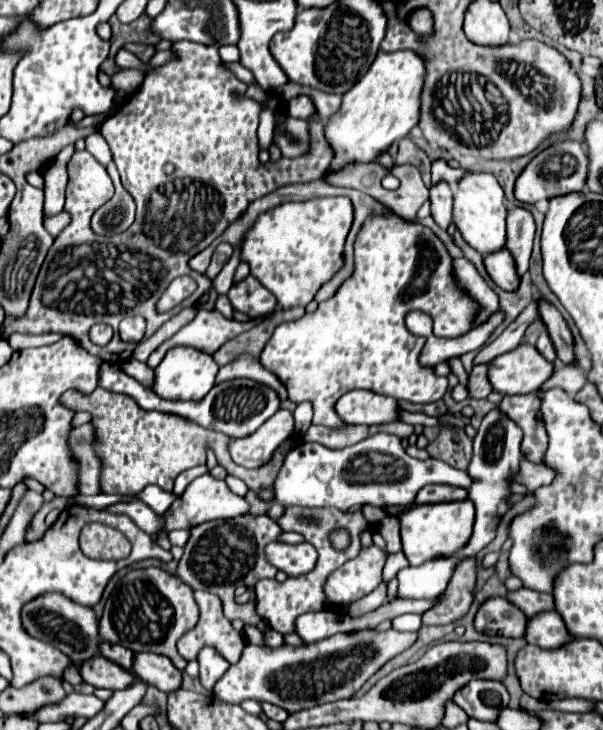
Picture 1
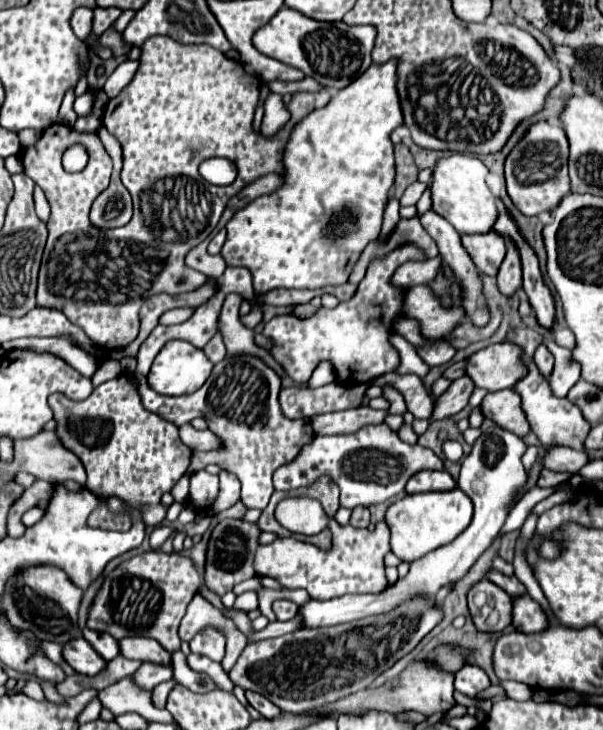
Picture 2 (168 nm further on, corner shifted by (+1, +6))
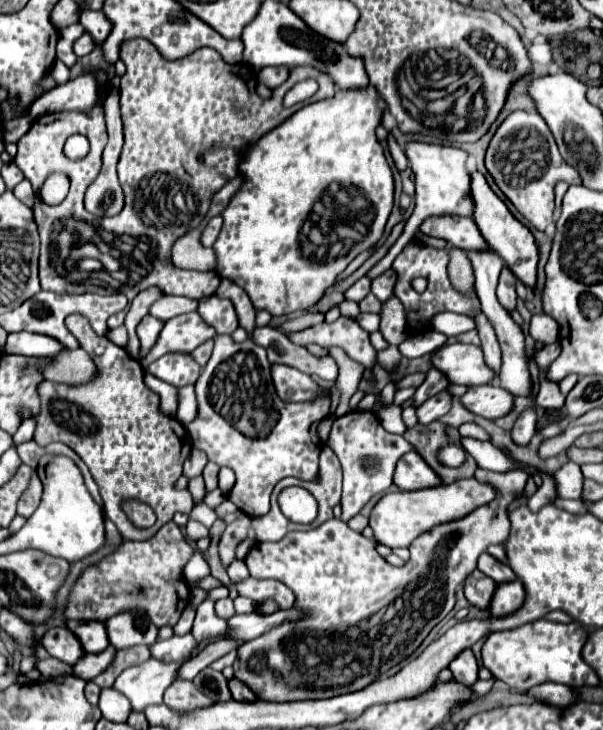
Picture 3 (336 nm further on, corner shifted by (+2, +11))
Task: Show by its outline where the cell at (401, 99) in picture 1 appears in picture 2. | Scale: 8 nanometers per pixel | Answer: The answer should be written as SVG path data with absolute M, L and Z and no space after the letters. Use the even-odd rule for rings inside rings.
M395 60L381 66L373 64L355 82L333 94L327 106L313 110L295 124L283 150L283 184L273 194L259 196L237 210L227 222L227 240L221 256L227 266L243 266L251 272L257 294L267 294L275 288L313 290L327 284L345 284L365 246L379 236L383 212L395 184L393 144L389 134L403 124L395 88L395 68Z

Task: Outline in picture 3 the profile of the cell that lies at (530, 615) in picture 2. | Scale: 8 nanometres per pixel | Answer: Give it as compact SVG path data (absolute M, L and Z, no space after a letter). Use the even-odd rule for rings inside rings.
M518 579L504 583L504 585L498 585L498 589L492 597L490 615L492 617L512 615L522 607L524 601L526 601L526 591L524 591L524 585Z

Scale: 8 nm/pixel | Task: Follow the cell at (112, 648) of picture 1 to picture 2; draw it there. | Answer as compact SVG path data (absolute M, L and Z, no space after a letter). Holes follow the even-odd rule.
M83 628L83 638L95 648L95 652L97 652L103 660L111 660L111 658L119 656L117 640L115 640L111 634L95 632L95 630L89 630L89 628Z

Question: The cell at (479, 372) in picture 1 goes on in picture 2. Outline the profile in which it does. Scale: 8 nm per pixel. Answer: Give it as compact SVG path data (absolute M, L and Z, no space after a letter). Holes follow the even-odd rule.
M465 376L457 378L455 382L451 382L451 386L435 400L431 420L451 418L457 412L461 412L469 402L471 390L473 390L473 382L469 382L469 378L465 378Z

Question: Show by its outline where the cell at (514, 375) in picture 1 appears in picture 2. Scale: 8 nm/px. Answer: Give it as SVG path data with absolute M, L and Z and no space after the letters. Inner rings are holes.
M513 342L491 344L467 358L465 374L477 388L485 388L489 392L511 388L517 378L525 374L525 364L521 358L523 350Z

